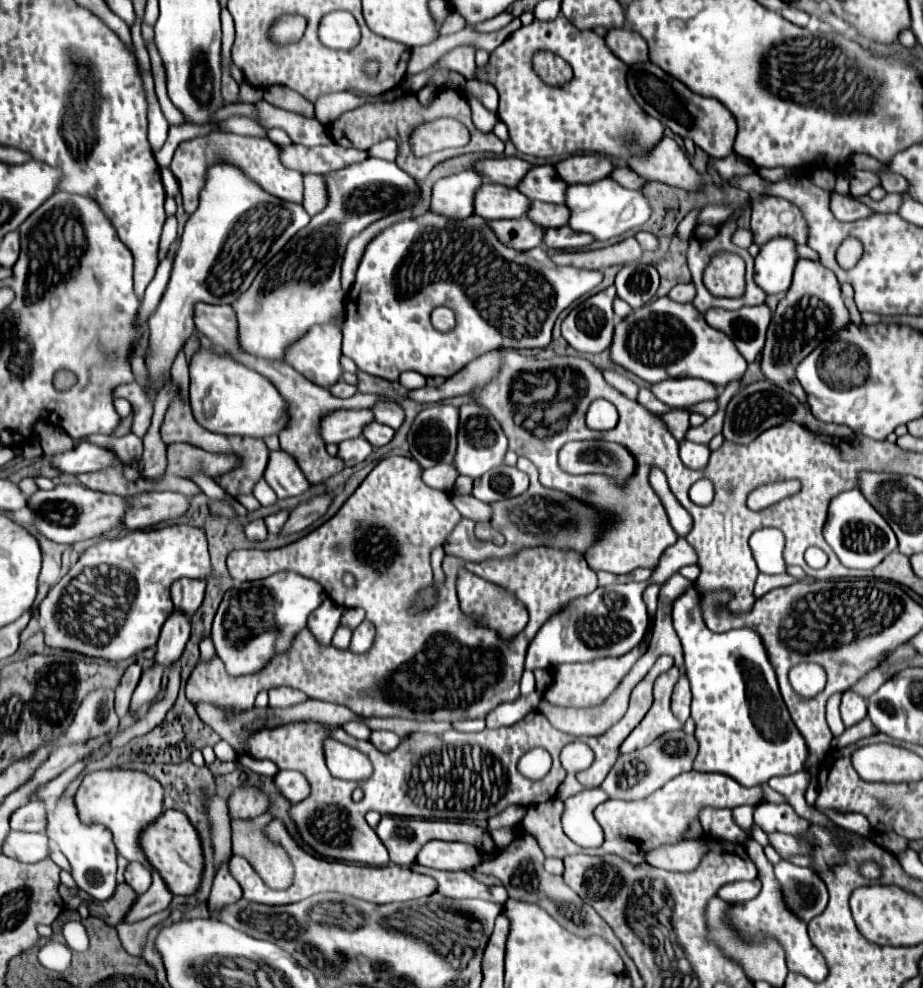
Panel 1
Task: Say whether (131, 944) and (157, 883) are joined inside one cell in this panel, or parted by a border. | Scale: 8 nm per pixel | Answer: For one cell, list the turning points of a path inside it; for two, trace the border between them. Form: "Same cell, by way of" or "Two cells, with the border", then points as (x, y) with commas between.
Two cells, with the border (123, 922), (137, 923), (143, 921), (144, 919), (147, 919), (148, 917), (157, 915), (158, 913), (165, 911), (166, 909), (169, 909)

